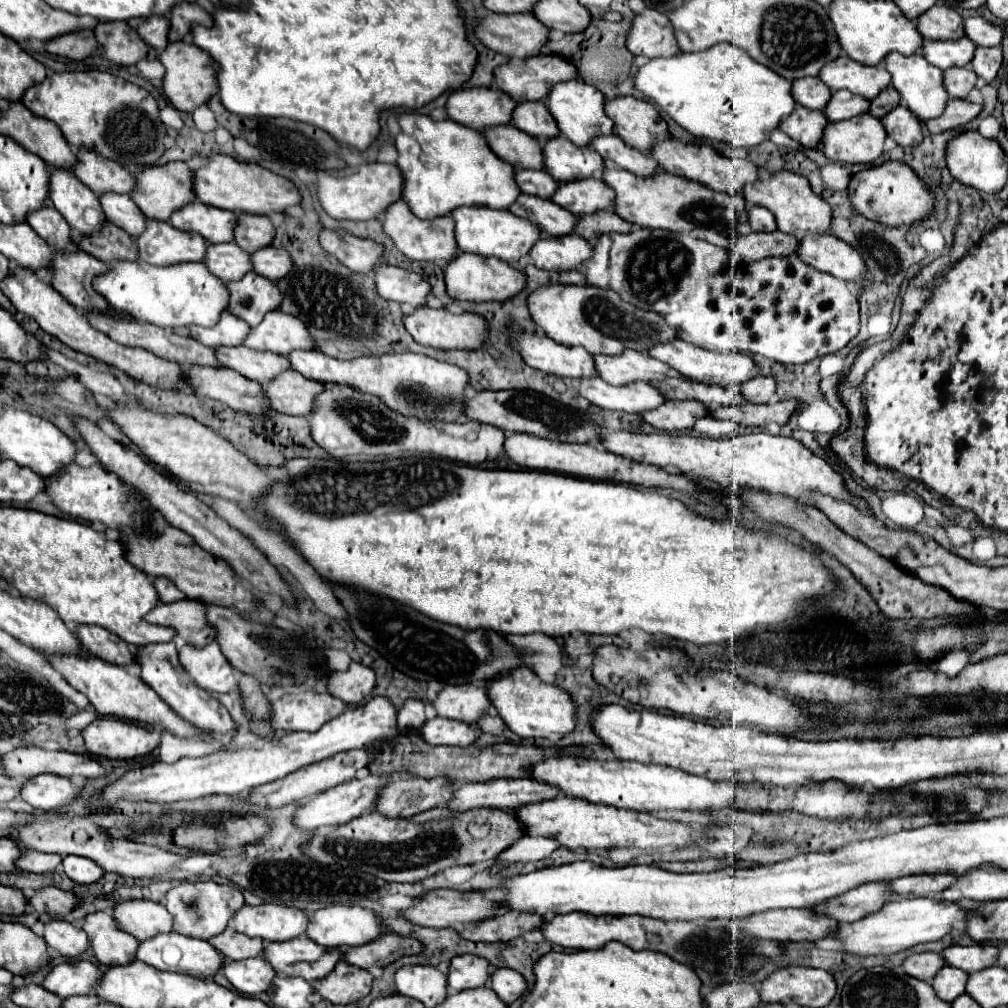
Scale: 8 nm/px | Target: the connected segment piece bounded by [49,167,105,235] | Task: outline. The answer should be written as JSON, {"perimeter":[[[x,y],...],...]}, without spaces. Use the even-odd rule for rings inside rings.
{"perimeter":[[[53,167],[49,175],[49,201],[65,217],[65,221],[77,235],[89,235],[99,231],[99,223],[105,221],[97,195],[67,169]],[[89,209],[97,211],[97,219],[93,217],[91,225],[85,219],[85,213]]]}

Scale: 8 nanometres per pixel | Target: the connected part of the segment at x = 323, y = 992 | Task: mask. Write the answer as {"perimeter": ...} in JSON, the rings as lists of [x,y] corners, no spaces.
{"perimeter":[[[339,961],[327,977],[323,977],[311,985],[313,985],[315,993],[319,997],[323,997],[325,1001],[345,1005],[345,1003],[355,1003],[355,1001],[363,999],[371,991],[371,983],[373,983],[371,973]]]}

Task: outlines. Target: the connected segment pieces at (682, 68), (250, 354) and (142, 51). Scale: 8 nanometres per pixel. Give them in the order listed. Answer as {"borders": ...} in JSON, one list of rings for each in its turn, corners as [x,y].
{"borders":[[[[717,43],[707,51],[699,53],[677,53],[673,57],[651,59],[637,69],[633,85],[691,135],[727,141],[733,147],[759,145],[769,137],[769,131],[773,131],[779,121],[795,109],[795,101],[791,97],[791,83],[779,77],[775,71],[767,69],[765,65],[753,61],[743,49],[731,43]]],[[[243,345],[239,347],[217,347],[215,357],[219,359],[221,367],[229,367],[239,371],[251,381],[257,383],[267,383],[281,371],[289,369],[287,357],[275,355],[275,353],[261,353],[261,351],[251,351]]],[[[125,21],[99,23],[93,33],[99,43],[97,55],[109,59],[111,63],[135,65],[147,55],[147,45]]]]}

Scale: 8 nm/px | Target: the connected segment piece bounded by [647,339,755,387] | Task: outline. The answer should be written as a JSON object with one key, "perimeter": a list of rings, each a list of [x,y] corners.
{"perimeter":[[[673,339],[673,341],[667,341],[667,343],[657,343],[653,345],[647,355],[667,363],[671,369],[675,369],[677,373],[681,373],[683,377],[691,379],[691,381],[699,381],[699,383],[707,383],[707,385],[721,385],[721,387],[727,387],[727,385],[733,385],[737,387],[739,383],[747,381],[753,377],[753,371],[755,371],[755,363],[749,355],[745,353],[737,353],[737,351],[731,351],[731,353],[715,353],[715,351],[707,351],[707,349],[701,349],[693,343],[687,343],[683,339]]]}

